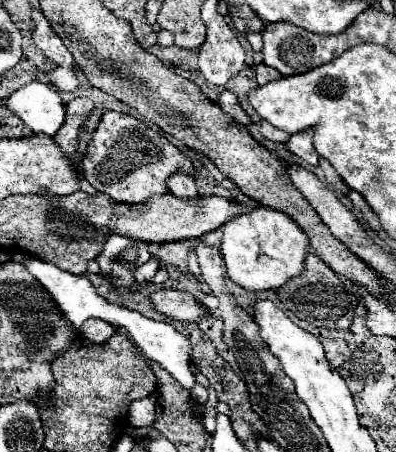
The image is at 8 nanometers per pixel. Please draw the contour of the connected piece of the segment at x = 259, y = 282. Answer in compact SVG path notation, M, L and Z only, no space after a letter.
M260 205L228 221L222 231L224 235L222 235L220 251L228 275L244 289L252 289L252 291L278 289L286 281L290 281L292 277L304 271L304 259L308 255L310 239L284 211Z

